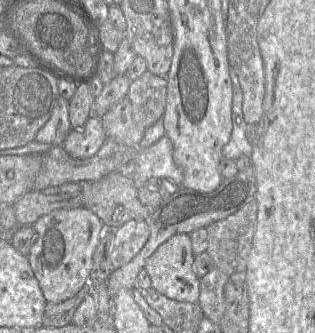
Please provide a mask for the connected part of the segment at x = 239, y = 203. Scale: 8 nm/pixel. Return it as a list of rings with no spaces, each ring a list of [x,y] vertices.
[[[254,168],[238,171],[230,178],[223,178],[220,185],[212,192],[200,193],[195,190],[180,187],[179,190],[167,198],[163,198],[160,205],[152,210],[146,222],[150,228],[150,235],[140,252],[125,266],[114,270],[107,280],[108,292],[113,297],[121,289],[133,289],[136,286],[136,278],[144,268],[147,259],[156,249],[176,234],[191,234],[199,228],[225,219],[236,213],[244,205],[255,200],[256,176]]]

